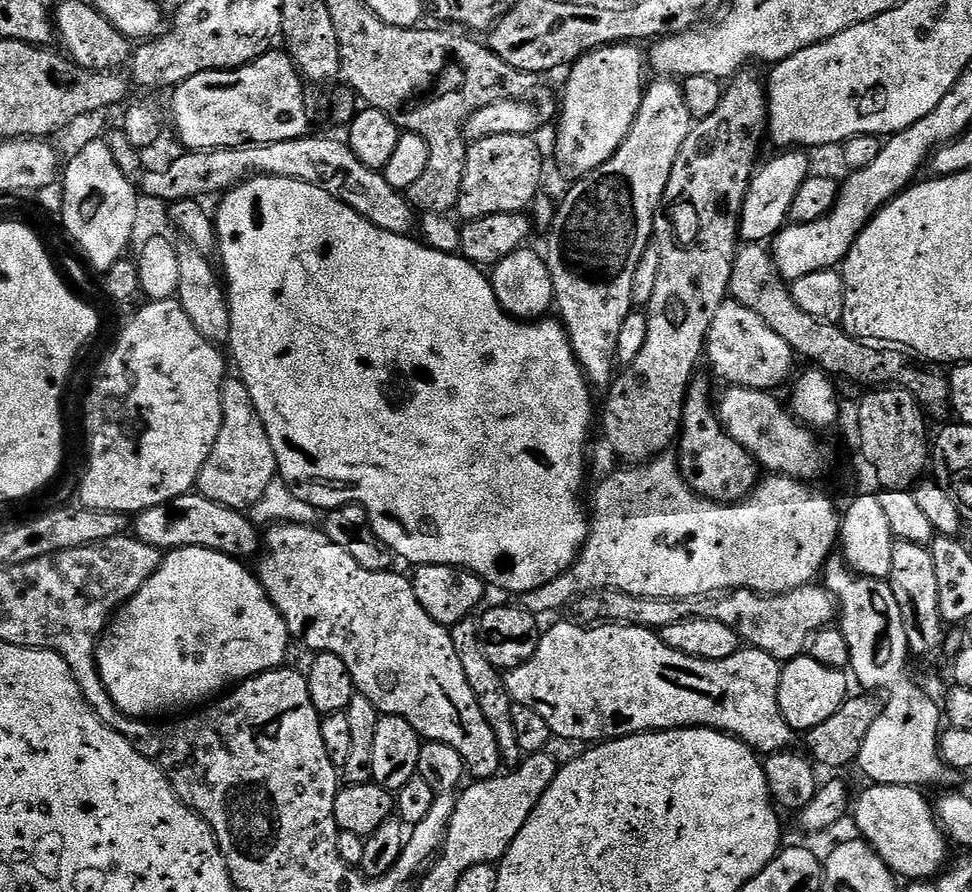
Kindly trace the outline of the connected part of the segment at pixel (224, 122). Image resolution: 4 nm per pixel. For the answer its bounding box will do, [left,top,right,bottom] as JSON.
[171,50,309,152]

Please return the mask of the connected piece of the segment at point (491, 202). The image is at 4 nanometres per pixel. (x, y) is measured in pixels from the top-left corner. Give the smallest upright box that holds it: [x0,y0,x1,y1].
[455,134,544,221]

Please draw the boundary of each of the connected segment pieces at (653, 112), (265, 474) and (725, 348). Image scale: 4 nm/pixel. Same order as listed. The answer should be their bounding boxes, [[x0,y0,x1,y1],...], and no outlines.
[[546,78,694,389],[199,378,277,510],[706,299,794,390]]

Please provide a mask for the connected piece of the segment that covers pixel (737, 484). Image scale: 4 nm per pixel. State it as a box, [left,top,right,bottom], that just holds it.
[674,378,762,504]

